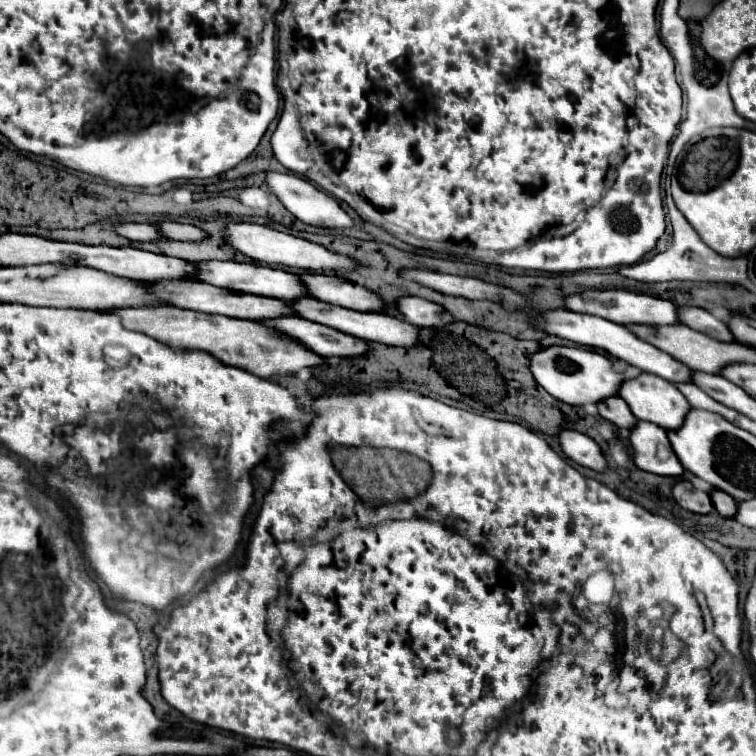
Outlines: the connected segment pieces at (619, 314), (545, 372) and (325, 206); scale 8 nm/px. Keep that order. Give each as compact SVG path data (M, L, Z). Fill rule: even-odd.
M584 290L580 294L572 294L564 298L564 306L572 312L584 312L592 316L600 316L604 320L616 322L616 324L676 324L676 306L670 300L654 298L650 294L638 294L628 290Z
M550 346L542 348L536 354L530 356L530 372L534 380L554 398L572 404L572 406L582 406L582 404L596 404L602 398L608 398L610 394L616 394L618 386L624 380L624 374L612 372L612 362L590 350L582 348L570 348L570 346Z
M266 172L266 184L270 188L270 192L284 204L284 208L288 212L292 212L298 220L312 224L312 226L320 226L320 228L348 228L352 226L352 218L340 208L340 204L328 196L326 192L318 190L312 182L296 176L296 174L280 174L280 172Z

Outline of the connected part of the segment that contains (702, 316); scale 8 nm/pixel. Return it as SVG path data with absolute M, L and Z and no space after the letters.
M686 306L686 308L678 308L678 318L684 326L694 328L698 332L708 334L710 338L716 338L720 342L732 342L734 336L730 334L730 330L726 328L726 324L718 318L714 318L710 312L706 312L704 308L694 308L694 306Z

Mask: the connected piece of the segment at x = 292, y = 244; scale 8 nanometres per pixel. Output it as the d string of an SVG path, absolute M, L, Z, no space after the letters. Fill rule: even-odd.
M250 222L228 224L224 228L224 240L234 250L242 252L244 256L248 256L256 262L264 262L264 264L282 264L288 268L304 268L304 270L336 270L336 268L352 270L354 268L354 262L348 256L328 252L324 246L312 244L308 240L302 240L302 238L296 238L296 236L278 232L274 228L260 226L260 224L250 224Z

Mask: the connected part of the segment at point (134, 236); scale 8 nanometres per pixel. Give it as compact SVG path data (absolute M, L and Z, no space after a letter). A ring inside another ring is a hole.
M116 224L114 226L118 236L124 236L128 240L158 240L160 234L156 230L156 226L152 224Z

